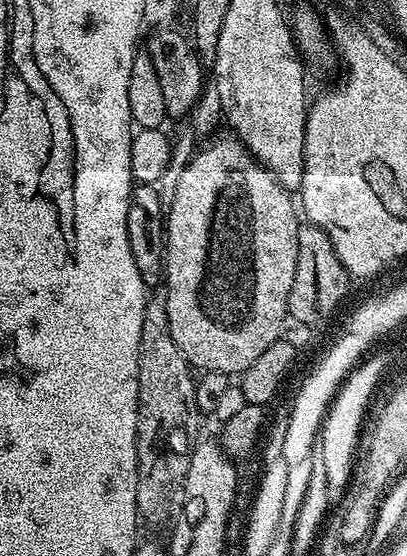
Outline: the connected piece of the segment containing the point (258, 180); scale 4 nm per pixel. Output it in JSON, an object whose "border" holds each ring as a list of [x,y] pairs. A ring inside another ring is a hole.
{"border":[[[229,137],[230,139],[214,139],[207,147],[199,146],[190,156],[190,164],[177,176],[178,184],[174,187],[174,200],[169,200],[168,210],[164,215],[164,222],[166,224],[166,257],[164,260],[164,284],[166,283],[166,291],[164,290],[164,298],[166,301],[166,308],[168,309],[168,325],[172,329],[172,341],[176,341],[176,349],[180,349],[180,353],[185,357],[187,363],[191,368],[197,369],[199,372],[203,371],[219,371],[225,375],[234,377],[239,373],[248,369],[248,365],[252,365],[252,361],[256,361],[256,357],[260,357],[260,353],[264,353],[264,349],[268,349],[268,345],[272,345],[277,339],[283,338],[284,331],[282,326],[288,323],[288,312],[286,306],[288,305],[288,293],[292,289],[292,277],[296,277],[296,253],[298,252],[298,229],[300,226],[300,215],[296,210],[296,203],[290,200],[291,192],[283,187],[278,182],[278,178],[272,174],[268,168],[263,167],[253,155],[250,154],[249,149],[236,137]]]}

